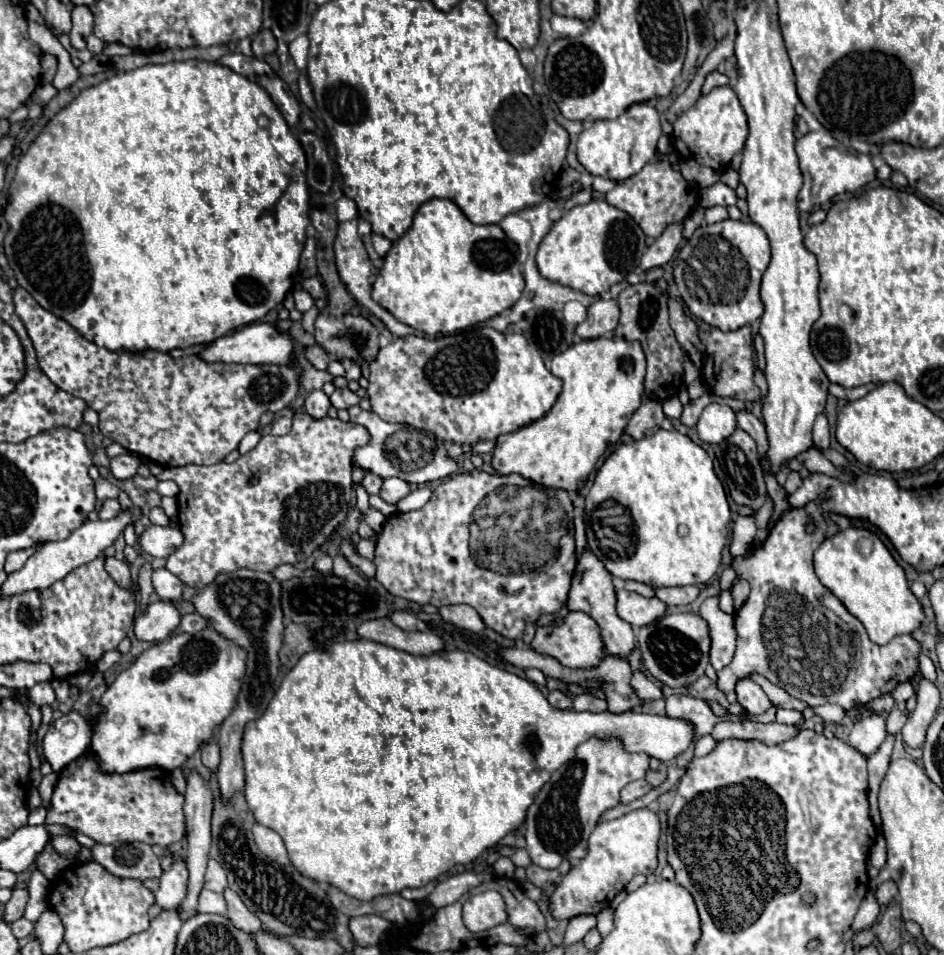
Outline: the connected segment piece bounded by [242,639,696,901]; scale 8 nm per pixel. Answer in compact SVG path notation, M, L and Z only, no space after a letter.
M368 639L356 641L340 641L328 647L326 651L310 651L300 657L294 669L286 673L278 691L274 693L268 709L248 723L242 737L242 761L246 771L246 801L248 809L252 811L254 819L274 829L288 851L292 865L308 879L322 881L328 885L338 887L348 897L360 901L372 901L378 895L400 893L404 887L424 887L430 881L448 873L454 865L462 863L468 865L476 859L484 849L498 845L502 837L510 831L516 831L526 817L528 807L532 805L540 787L550 779L550 775L564 765L566 761L574 759L574 751L580 743L588 741L590 737L620 737L626 751L638 753L644 751L650 757L660 761L672 761L682 755L688 745L694 741L694 725L686 719L676 719L668 715L648 715L626 711L622 715L616 713L576 713L576 711L558 711L554 709L540 689L518 675L490 665L488 661L468 653L468 651L440 651L428 657L416 657L406 651L398 651L394 647L374 643Z

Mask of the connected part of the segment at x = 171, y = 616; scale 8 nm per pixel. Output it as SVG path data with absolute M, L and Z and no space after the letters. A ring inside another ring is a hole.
M152 603L134 621L134 635L138 641L158 643L176 631L180 623L180 613L172 603Z

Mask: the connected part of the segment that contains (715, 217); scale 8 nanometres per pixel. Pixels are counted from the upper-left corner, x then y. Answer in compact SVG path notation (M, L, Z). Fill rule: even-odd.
M710 207L706 209L706 223L718 223L728 219L728 211L726 207Z

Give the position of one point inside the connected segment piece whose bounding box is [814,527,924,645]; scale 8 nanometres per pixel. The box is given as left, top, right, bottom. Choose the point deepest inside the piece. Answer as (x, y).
(855, 565)

